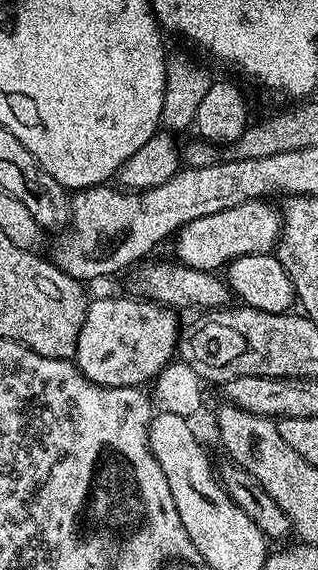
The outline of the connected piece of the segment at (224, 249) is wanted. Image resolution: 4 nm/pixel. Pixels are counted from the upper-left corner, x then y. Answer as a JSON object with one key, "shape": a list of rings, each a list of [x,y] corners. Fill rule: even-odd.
{"shape":[[[264,200],[248,201],[239,203],[239,207],[224,209],[215,215],[203,215],[203,219],[187,222],[175,237],[177,253],[181,256],[178,257],[180,264],[217,271],[228,266],[236,257],[270,252],[282,234],[282,218],[278,210],[276,213],[269,205],[272,204]]]}

